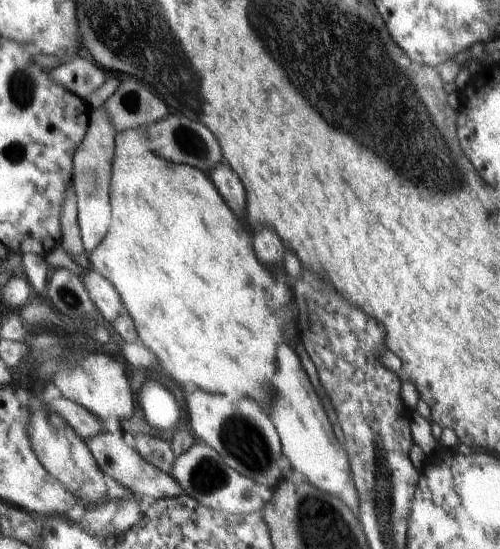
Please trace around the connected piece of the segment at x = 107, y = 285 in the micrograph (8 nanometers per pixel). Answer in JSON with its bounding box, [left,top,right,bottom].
[81,270,123,326]

